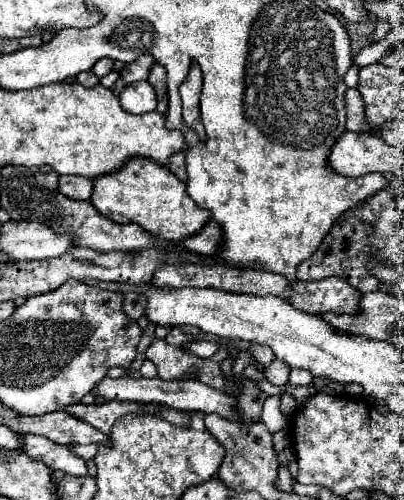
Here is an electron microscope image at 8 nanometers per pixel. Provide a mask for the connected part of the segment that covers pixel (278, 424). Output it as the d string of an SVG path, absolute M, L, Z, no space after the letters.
M268 396L264 402L264 410L262 410L262 422L266 424L266 428L274 434L282 428L286 428L288 418L284 416L284 412L280 410L280 396Z

